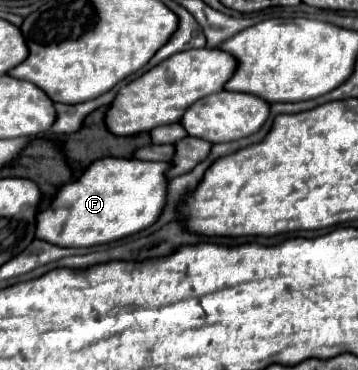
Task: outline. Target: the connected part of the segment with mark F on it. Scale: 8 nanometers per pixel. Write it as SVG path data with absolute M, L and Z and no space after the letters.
M105 157L93 161L87 171L77 179L67 183L59 189L55 201L49 209L41 211L37 217L37 239L49 241L59 247L93 247L111 243L123 237L129 237L133 233L139 233L153 225L159 215L165 209L167 203L167 183L165 177L171 163L157 163L157 161L141 161L141 159L117 159L117 157Z

